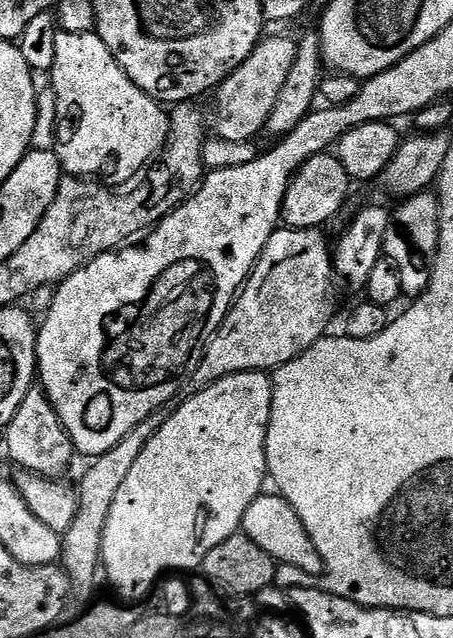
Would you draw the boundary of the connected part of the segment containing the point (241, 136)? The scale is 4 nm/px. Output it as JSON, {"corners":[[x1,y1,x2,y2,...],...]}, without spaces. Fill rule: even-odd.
{"corners":[[261,39,255,50,249,54,236,67,226,79,221,80,215,89,216,96,216,132,215,135,230,144,248,144,252,142,259,132,263,133,268,127,270,110,274,110,274,102,278,102,278,94,286,83,286,77,290,74,290,66,294,66,294,54,296,53,296,40,268,40]]}

